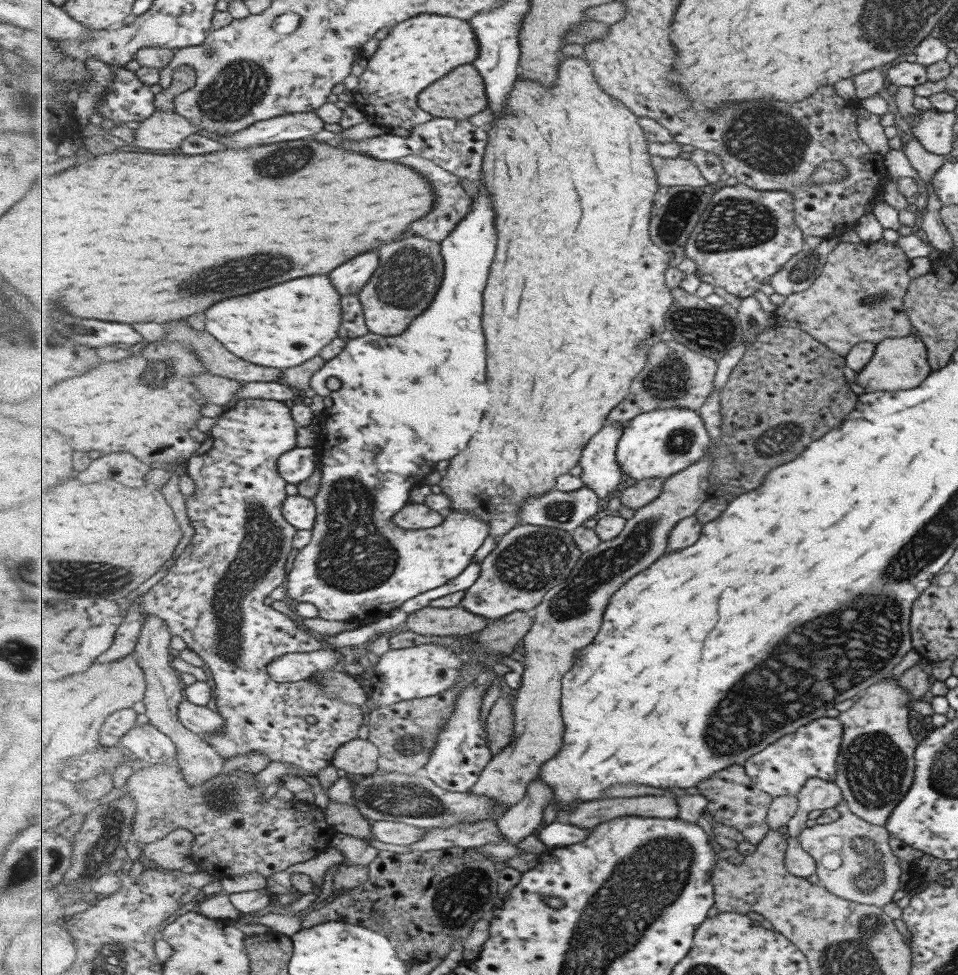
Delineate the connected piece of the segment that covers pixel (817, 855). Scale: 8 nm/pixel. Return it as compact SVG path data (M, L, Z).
M843 801L834 810L840 815L837 820L805 827L798 835L800 847L815 863L817 884L839 898L881 909L893 900L901 874L899 859L887 845L888 832L884 826L873 825L852 814Z

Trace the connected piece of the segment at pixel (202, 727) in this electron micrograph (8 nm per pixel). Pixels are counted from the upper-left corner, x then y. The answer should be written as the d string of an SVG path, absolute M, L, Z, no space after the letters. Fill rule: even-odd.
M186 699L180 705L179 715L185 726L204 736L209 734L213 737L217 732L223 732L226 725L226 718L218 711L215 712L211 708L198 706Z

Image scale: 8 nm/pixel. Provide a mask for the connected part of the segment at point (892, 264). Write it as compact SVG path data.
M838 242L826 257L817 278L809 287L785 298L784 303L773 312L777 325L781 327L799 326L799 330L818 339L835 354L845 356L859 342L876 345L884 338L903 338L914 333L909 317L903 310L903 296L909 286L907 274L910 260L897 244Z

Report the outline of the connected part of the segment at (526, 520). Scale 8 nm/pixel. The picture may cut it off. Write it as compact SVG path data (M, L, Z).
M583 487L574 491L551 489L543 495L533 495L521 507L521 525L551 526L574 531L597 514L598 494Z

